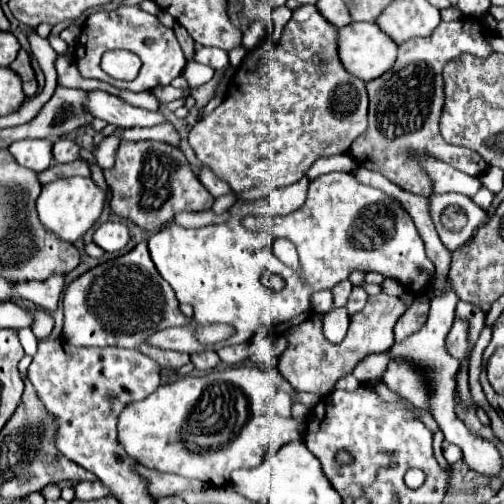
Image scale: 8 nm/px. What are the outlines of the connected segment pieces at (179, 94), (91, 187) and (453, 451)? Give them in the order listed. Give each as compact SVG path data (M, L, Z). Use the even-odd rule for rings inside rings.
M157 86L151 90L151 94L159 100L159 104L167 104L177 98L185 98L185 90L177 90L173 86Z
M73 176L73 178L61 178L45 184L37 198L37 212L45 230L53 232L65 242L75 242L97 222L105 202L107 202L107 196L99 186L93 184L91 178Z
M445 440L445 442L443 442L443 456L445 456L451 464L455 464L455 462L461 460L461 448Z

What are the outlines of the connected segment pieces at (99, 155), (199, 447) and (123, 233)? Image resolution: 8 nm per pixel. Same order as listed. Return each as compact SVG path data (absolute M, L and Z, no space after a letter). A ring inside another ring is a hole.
M115 130L111 136L103 138L103 142L101 142L101 144L95 148L95 152L93 152L97 164L99 164L103 170L111 168L113 162L115 162L115 152L117 152L117 148L119 148L119 144L121 144L121 138L117 136L117 132L119 132L119 130Z
M233 366L211 372L207 376L185 376L173 384L159 386L145 400L125 406L117 422L119 444L135 462L147 468L179 474L185 478L195 478L201 482L209 482L213 486L225 486L233 470L253 468L261 464L263 456L271 446L283 446L293 440L303 440L305 430L303 420L285 420L269 410L269 400L273 394L275 384L269 372L259 368Z
M121 220L105 222L95 230L93 242L97 246L101 246L105 252L119 252L129 242L129 230L127 230L125 222L121 222Z

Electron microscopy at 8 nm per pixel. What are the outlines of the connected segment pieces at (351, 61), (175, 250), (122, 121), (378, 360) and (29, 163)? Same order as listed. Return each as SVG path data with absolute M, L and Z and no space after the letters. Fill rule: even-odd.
M351 22L349 26L337 30L337 54L349 74L369 82L391 70L397 58L397 44L389 36L381 34L381 28L375 22Z
M331 172L325 176L319 176L311 182L309 186L309 198L307 202L285 216L283 222L283 236L293 240L293 244L297 246L299 252L299 260L301 260L301 270L293 270L289 266L285 266L275 254L273 254L273 234L255 234L249 232L241 226L239 222L239 210L237 204L231 206L231 216L227 222L223 224L213 224L213 226L203 226L197 230L189 230L189 228L181 228L175 222L167 224L163 230L159 230L157 234L153 234L149 238L149 252L151 252L151 260L157 266L159 274L171 284L171 288L177 294L179 302L189 300L189 304L195 308L195 324L213 324L213 322L225 322L229 326L233 326L237 332L233 338L219 342L215 346L207 346L197 342L193 328L169 328L169 330L161 330L155 332L147 338L149 346L161 348L161 350L177 350L177 352L203 352L203 350L221 350L225 346L233 346L233 344L243 344L249 342L253 338L253 334L261 328L261 326L270 325L272 328L272 336L283 335L283 332L301 322L305 322L311 314L311 304L309 298L311 294L317 290L331 290L337 282L345 280L353 270L363 270L363 272L379 272L383 276L395 278L403 288L407 288L411 294L423 294L429 284L431 284L431 276L435 272L433 262L427 258L425 254L425 246L423 240L411 220L411 216L401 208L401 204L393 198L389 198L387 194L383 194L377 188L369 188L363 186L353 174L347 172ZM269 270L275 274L281 274L285 278L285 288L281 292L273 292L267 286L261 284L261 274Z
M89 90L85 108L91 116L113 124L115 128L151 127L165 122L161 112L149 112L143 108L135 108L123 102L119 96L113 96L103 90Z
M388 350L380 354L371 354L359 360L355 370L353 370L353 376L361 382L361 384L369 384L369 382L375 382L379 380L381 372L385 372L385 366L389 364Z
M17 140L9 146L19 166L33 172L43 172L53 164L53 142L51 140Z

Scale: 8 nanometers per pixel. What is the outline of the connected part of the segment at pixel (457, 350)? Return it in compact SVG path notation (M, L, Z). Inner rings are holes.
M455 320L451 332L447 334L445 348L447 348L447 352L453 358L457 358L457 360L463 360L465 358L465 354L469 352L469 346L467 346L467 322Z

